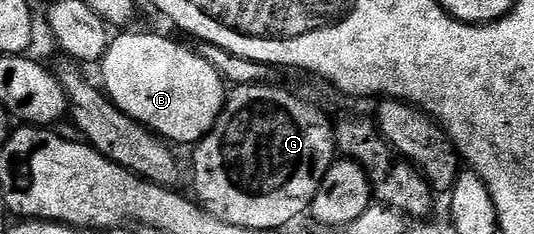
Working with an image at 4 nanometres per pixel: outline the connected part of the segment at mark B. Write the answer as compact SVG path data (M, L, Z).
M127 30L116 35L107 45L101 61L102 87L112 102L129 118L143 124L168 142L194 146L211 131L225 107L225 81L217 69L198 51L186 48L167 36L154 36L151 32Z

